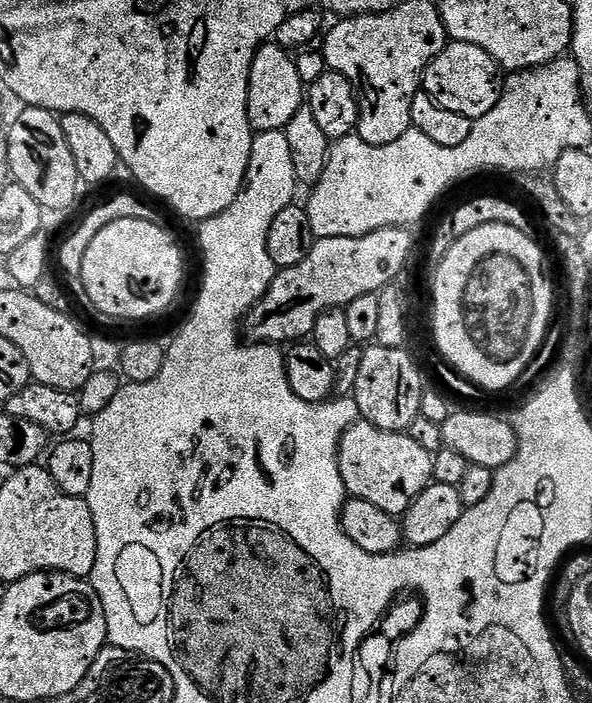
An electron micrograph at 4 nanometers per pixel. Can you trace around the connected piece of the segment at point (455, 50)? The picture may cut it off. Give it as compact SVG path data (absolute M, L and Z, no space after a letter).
M453 40L424 71L422 90L430 94L438 106L475 122L498 106L501 87L502 69L494 58L490 58L490 54L486 54L486 50L482 50L482 46L470 46L470 42Z

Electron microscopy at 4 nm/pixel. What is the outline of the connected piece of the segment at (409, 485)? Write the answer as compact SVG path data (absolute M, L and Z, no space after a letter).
M359 419L340 440L338 462L344 491L351 499L365 500L386 514L403 517L414 498L433 483L432 457L433 453L422 450L407 432L378 430L378 426Z

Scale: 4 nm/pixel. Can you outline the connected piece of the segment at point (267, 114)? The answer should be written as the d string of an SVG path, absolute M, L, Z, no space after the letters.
M275 42L262 45L250 66L248 83L248 113L253 133L283 130L305 104L306 86L298 76L293 53Z

